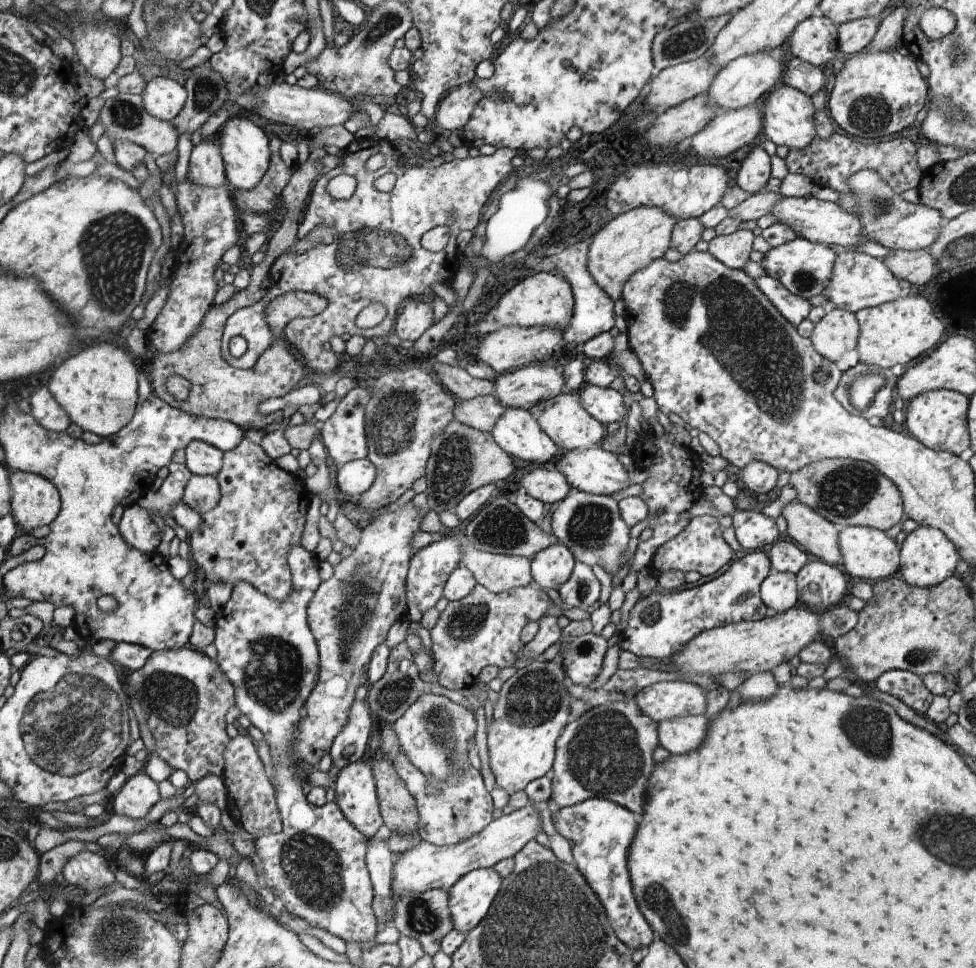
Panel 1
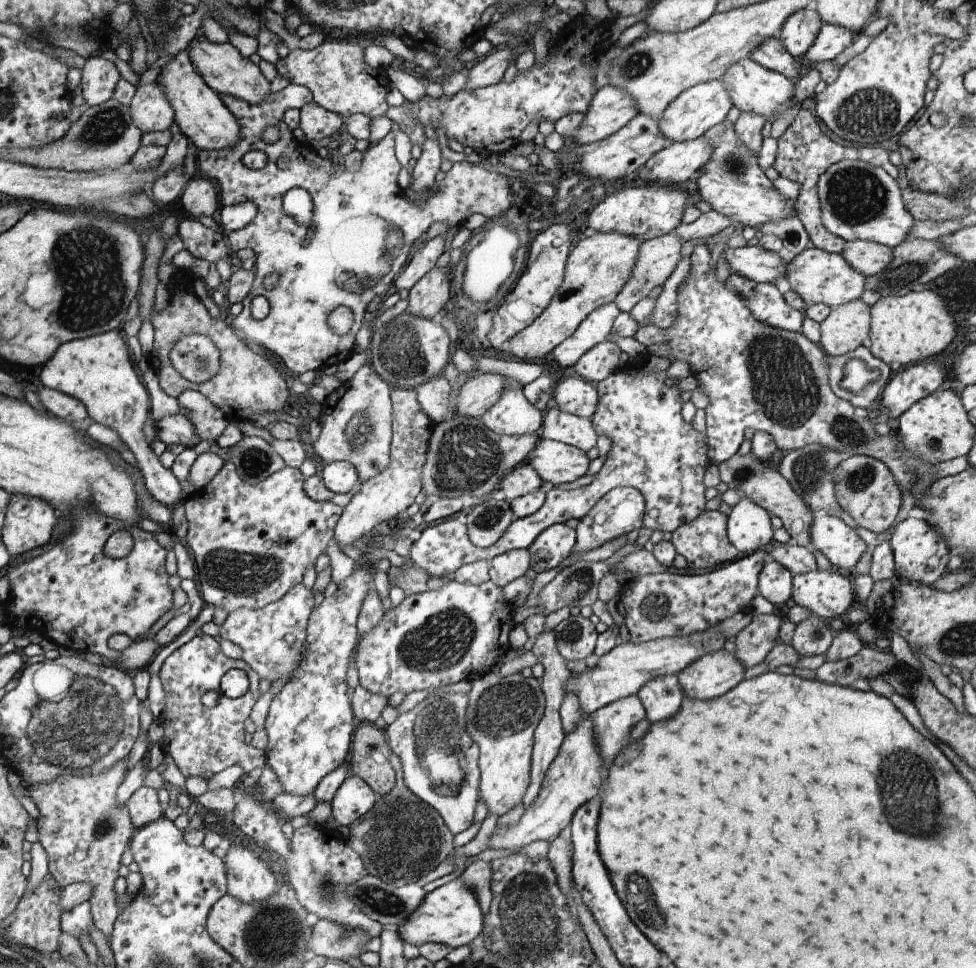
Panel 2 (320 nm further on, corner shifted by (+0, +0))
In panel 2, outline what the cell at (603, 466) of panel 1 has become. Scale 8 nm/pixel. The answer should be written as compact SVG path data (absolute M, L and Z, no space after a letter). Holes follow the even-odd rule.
M540 439L528 464L543 481L566 484L587 474L590 460L578 447L552 439Z

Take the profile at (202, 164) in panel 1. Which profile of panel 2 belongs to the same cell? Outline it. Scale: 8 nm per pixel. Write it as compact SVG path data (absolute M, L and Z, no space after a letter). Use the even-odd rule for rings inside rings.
M195 174L186 184L180 195L180 204L191 218L200 216L212 216L212 212L218 208L218 196L212 186L211 180L204 180L204 176Z

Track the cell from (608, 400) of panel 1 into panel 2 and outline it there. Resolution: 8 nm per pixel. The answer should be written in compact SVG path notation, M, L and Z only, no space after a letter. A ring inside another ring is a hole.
M568 372L565 380L555 384L552 399L560 410L590 419L597 409L599 395L593 383Z

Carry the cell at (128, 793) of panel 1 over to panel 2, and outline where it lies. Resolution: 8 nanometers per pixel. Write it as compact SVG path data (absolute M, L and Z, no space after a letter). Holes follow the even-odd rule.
M148 786L135 790L127 800L126 806L131 815L131 821L138 830L150 825L154 820L158 821L162 816L162 808L160 808L156 789L148 788Z

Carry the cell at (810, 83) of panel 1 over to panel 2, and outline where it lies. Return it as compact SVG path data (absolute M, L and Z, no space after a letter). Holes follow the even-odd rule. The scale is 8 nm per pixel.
M776 37L765 38L752 52L751 59L764 68L778 71L791 81L800 78L801 63Z

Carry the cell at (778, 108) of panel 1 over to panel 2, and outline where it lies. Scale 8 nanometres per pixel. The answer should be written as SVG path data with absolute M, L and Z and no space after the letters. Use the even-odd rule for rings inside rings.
M751 58L735 62L727 72L724 72L720 80L730 92L732 105L741 112L758 113L773 122L785 110L794 106L791 100L794 82L781 72L764 68Z

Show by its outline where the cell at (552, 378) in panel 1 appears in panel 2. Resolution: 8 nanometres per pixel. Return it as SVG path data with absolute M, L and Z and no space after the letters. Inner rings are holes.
M480 373L468 378L460 387L456 398L456 414L470 418L482 418L483 414L502 397L507 382L495 373Z

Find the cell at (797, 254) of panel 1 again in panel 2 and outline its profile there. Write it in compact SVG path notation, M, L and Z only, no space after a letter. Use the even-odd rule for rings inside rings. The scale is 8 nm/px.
M726 247L722 254L731 274L739 274L756 283L774 283L787 273L787 263L778 253L767 251L764 247Z

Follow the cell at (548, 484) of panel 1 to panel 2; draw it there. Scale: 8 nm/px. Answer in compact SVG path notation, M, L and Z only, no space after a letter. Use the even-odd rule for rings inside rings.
M528 464L515 466L500 482L498 490L506 496L506 501L540 489L543 480L538 473Z

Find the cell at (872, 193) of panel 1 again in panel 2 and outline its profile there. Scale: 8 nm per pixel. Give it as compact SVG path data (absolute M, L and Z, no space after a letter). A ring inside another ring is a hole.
M842 159L830 165L817 182L817 193L821 204L821 221L824 228L843 238L845 241L863 240L872 241L889 246L893 249L906 240L912 225L917 220L906 210L896 179L893 179L882 167L865 163L858 159Z

